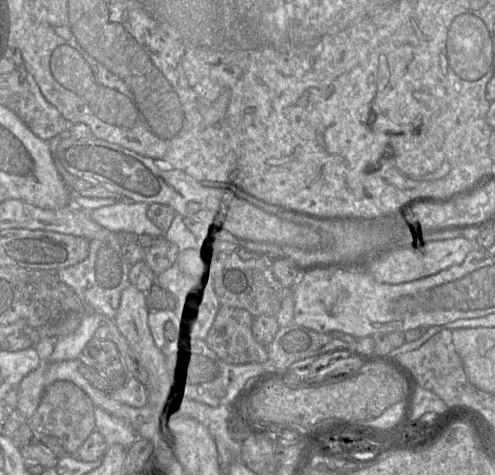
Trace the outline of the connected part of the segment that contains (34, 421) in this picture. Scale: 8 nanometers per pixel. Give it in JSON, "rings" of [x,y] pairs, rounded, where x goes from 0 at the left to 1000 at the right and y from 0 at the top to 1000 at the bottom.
{"rings":[[[113,802],[93,817],[71,869],[55,888],[79,914],[117,922],[133,954],[149,958],[192,905],[190,857],[184,840],[152,808]]]}

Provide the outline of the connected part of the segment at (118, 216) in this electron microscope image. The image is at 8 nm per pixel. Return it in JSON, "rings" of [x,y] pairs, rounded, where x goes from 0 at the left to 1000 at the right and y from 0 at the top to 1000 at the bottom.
{"rings":[[[244,419],[230,432],[184,444],[182,455],[204,478],[230,491],[267,488],[323,501],[331,491],[299,461],[297,436],[293,427]]]}

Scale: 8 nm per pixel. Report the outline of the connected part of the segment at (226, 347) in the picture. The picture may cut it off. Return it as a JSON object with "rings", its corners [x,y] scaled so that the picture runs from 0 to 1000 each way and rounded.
{"rings":[[[453,644],[434,678],[422,724],[438,749],[471,768],[533,764],[541,758],[535,728],[509,701],[511,665],[495,651]]]}

